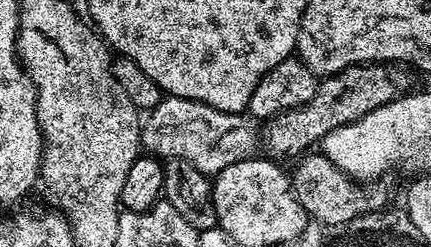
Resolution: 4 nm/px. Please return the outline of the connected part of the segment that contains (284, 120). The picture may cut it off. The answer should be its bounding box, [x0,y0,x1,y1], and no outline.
[263,61,410,161]

